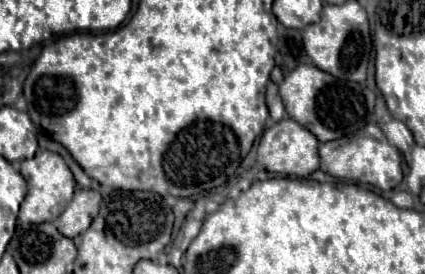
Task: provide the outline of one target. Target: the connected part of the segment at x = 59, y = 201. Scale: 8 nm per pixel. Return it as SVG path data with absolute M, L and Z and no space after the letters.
M37 152L31 160L23 160L21 162L21 176L27 180L29 192L25 196L25 200L21 202L17 217L17 228L29 228L33 224L41 224L43 222L51 222L55 220L69 204L69 200L73 198L75 192L75 180L71 170L67 168L65 160L55 154L55 152Z

